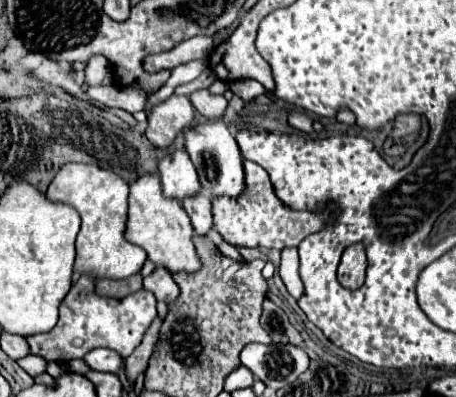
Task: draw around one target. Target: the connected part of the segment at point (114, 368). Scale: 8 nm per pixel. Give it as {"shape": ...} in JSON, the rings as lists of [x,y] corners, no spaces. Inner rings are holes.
{"shape":[[[94,349],[90,355],[84,357],[84,361],[94,369],[94,371],[108,371],[108,373],[118,373],[124,359],[110,349]]]}

